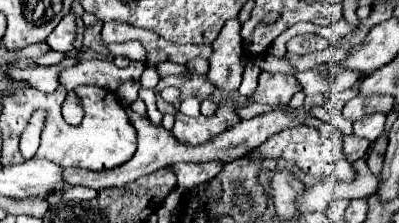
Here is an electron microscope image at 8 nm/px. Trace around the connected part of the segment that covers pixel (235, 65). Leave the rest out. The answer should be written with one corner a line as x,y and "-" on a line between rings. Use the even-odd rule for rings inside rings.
238,18
226,22
222,34
212,42
214,54
210,56
208,78
214,86
232,92
240,86
244,62
242,62
242,36

